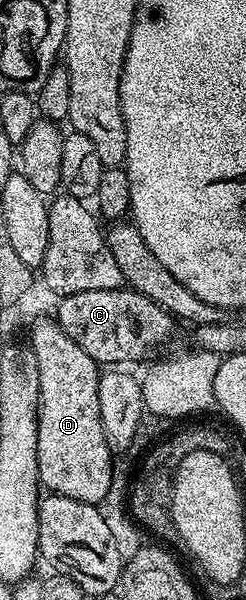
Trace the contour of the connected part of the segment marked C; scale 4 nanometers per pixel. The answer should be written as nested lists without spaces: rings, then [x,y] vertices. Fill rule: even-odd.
[[[127,286],[118,289],[90,289],[86,293],[65,295],[59,300],[55,320],[66,333],[66,337],[70,337],[70,341],[74,341],[74,345],[78,345],[85,353],[90,353],[90,357],[98,365],[132,365],[128,363],[135,359],[144,359],[163,343],[170,342],[172,330],[178,326],[177,320],[150,297]]]

